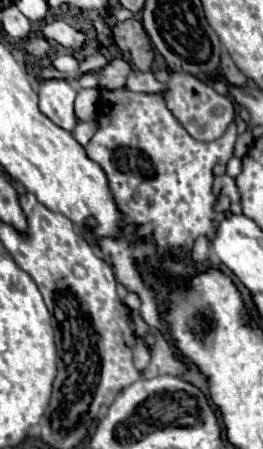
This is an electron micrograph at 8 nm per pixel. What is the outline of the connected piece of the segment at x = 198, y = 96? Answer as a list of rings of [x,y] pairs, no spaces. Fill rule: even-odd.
[[[130,72],[128,76],[128,90],[132,92],[148,92],[148,94],[158,94],[164,92],[164,100],[168,110],[174,114],[174,118],[184,126],[184,130],[202,142],[212,142],[224,134],[228,124],[234,120],[234,102],[228,96],[218,94],[210,84],[198,80],[196,76],[190,74],[180,74],[174,72],[168,82],[158,82],[154,74],[140,74],[140,72]]]

